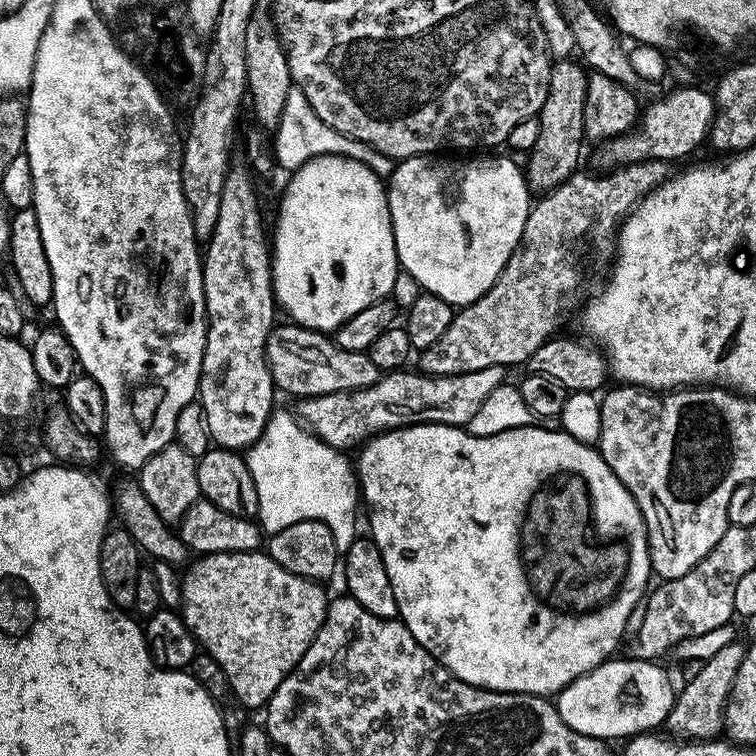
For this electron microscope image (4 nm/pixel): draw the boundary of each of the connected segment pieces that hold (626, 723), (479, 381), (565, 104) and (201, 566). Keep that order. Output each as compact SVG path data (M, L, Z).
M631 657L609 658L566 685L554 700L564 725L586 737L602 742L629 739L651 733L665 723L672 708L674 688L668 685L660 664Z
M500 366L461 376L425 376L416 370L408 371L381 375L377 384L362 390L297 399L294 415L323 444L348 450L351 444L360 446L382 432L408 428L411 424L467 425L487 396L506 380L505 369Z
M560 58L555 61L550 70L546 100L542 102L539 116L535 117L538 122L538 142L534 142L532 151L527 153L528 168L526 164L526 181L533 193L543 194L552 191L553 188L569 180L577 171L576 163L580 160L580 140L584 135L584 102L586 83L586 68L583 63L572 58Z
M257 550L254 552L223 552L213 556L201 555L200 560L188 573L183 573L180 598L182 601L182 619L188 631L196 637L196 643L201 649L204 648L216 659L218 667L224 671L224 676L228 679L228 684L232 687L232 692L248 708L263 709L267 705L268 699L278 690L280 683L290 675L296 668L296 663L306 654L306 650L312 645L312 640L318 634L318 630L324 624L324 613L327 612L330 603L329 597L324 597L324 592L319 583L314 580L306 580L302 576L295 576L292 572L287 572L282 566L278 566L268 555L267 551Z

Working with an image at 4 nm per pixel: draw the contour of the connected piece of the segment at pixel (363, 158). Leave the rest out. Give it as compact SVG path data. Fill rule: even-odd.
M293 87L287 92L286 104L283 106L279 122L274 129L274 146L272 156L277 167L293 172L302 167L306 162L320 156L344 156L355 159L365 164L373 175L386 180L392 175L394 162L388 156L382 156L372 149L360 145L352 139L346 138L326 126L308 103L304 100L300 88Z

